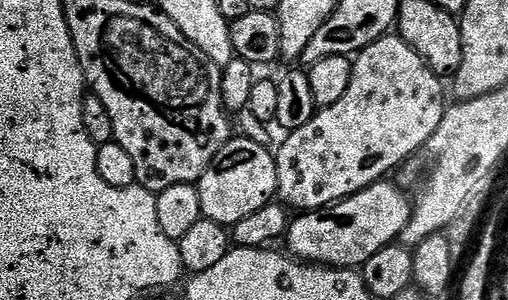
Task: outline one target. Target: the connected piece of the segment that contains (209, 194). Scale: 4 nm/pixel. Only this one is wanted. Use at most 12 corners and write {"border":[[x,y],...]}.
{"border":[[225,142],[198,182],[203,219],[225,226],[273,203],[276,157]]}

